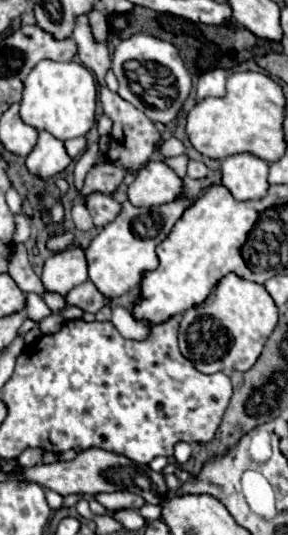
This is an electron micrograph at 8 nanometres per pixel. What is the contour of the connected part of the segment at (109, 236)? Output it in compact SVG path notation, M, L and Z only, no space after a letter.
M221 169L213 171L203 179L183 179L183 191L171 203L163 203L157 207L133 207L129 201L121 205L121 213L115 221L105 225L101 233L87 247L87 263L89 263L89 279L97 285L97 289L105 297L119 297L129 289L141 285L143 275L147 271L155 271L159 267L159 257L155 253L157 245L171 233L175 223L181 219L183 211L189 209L211 185L221 181Z

